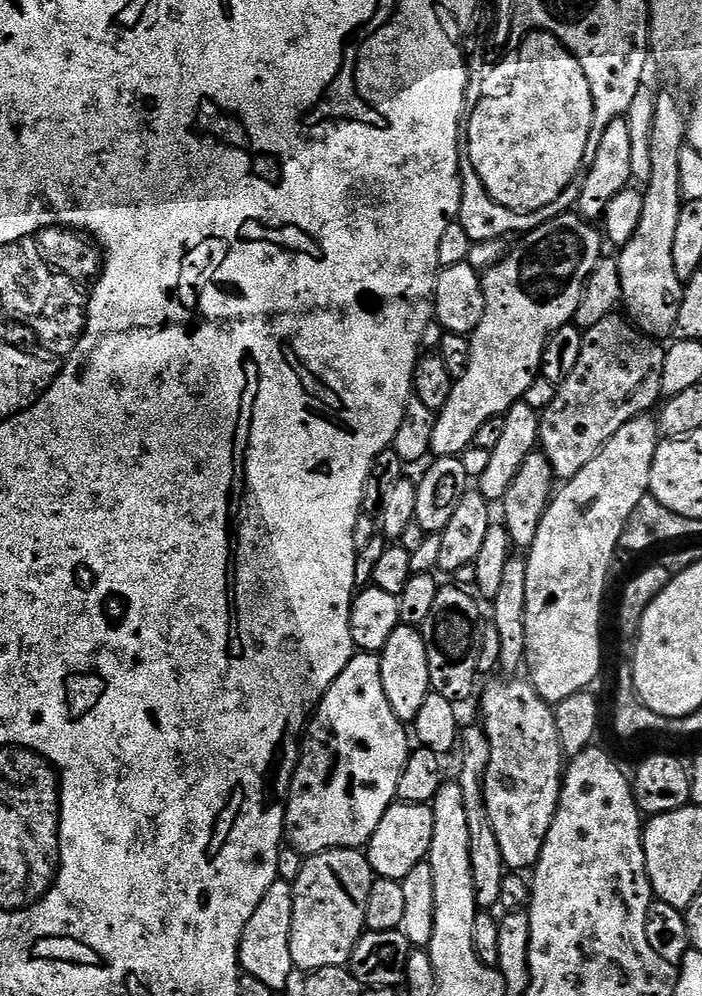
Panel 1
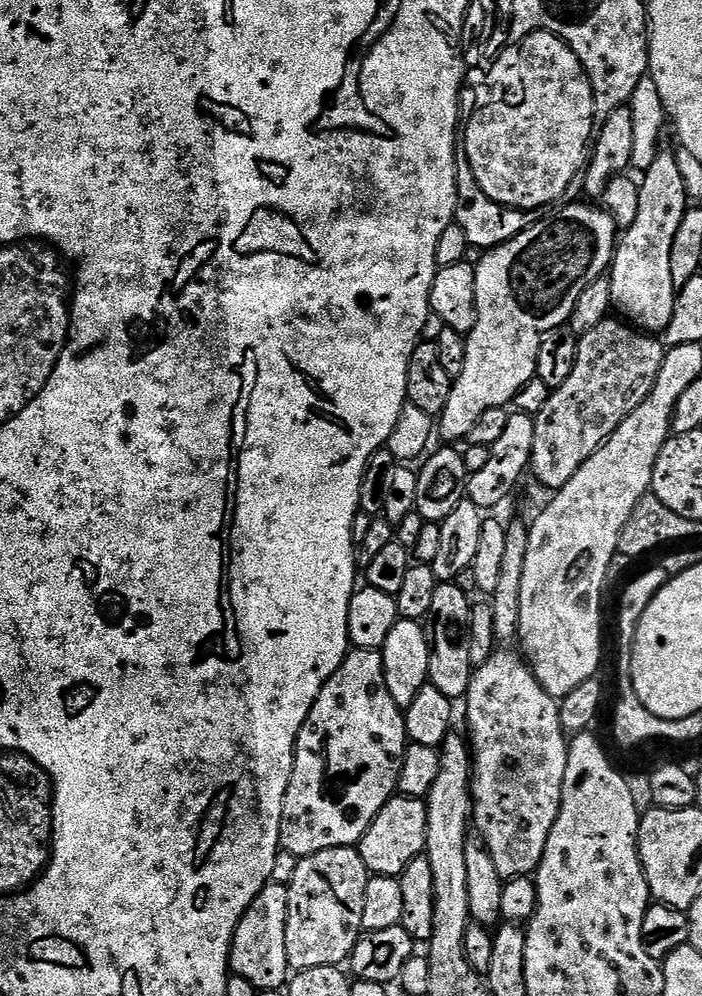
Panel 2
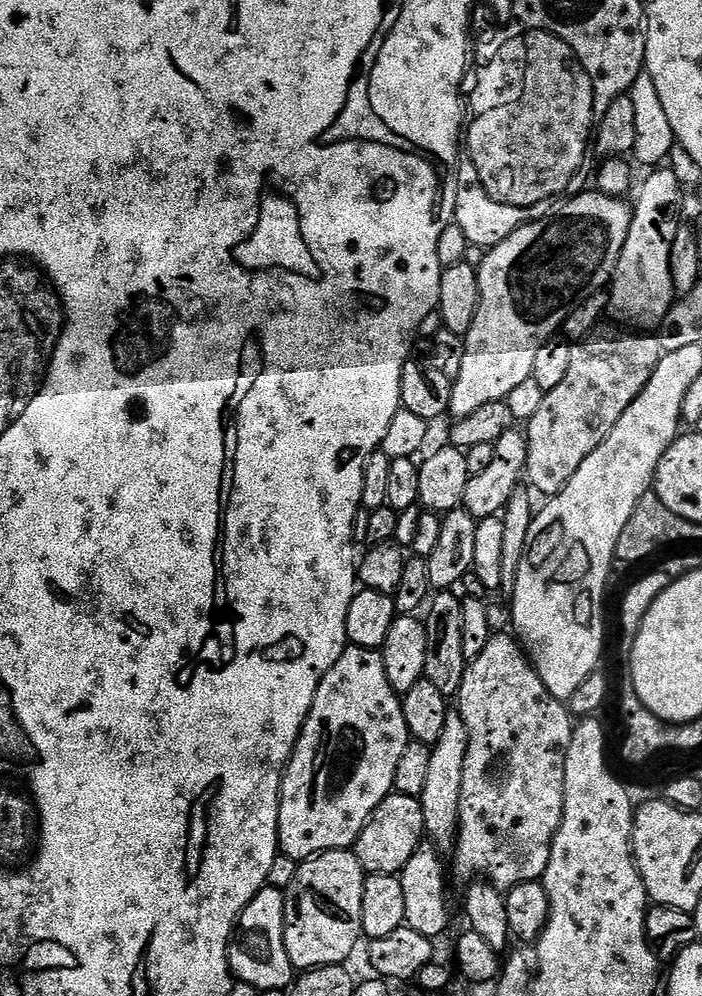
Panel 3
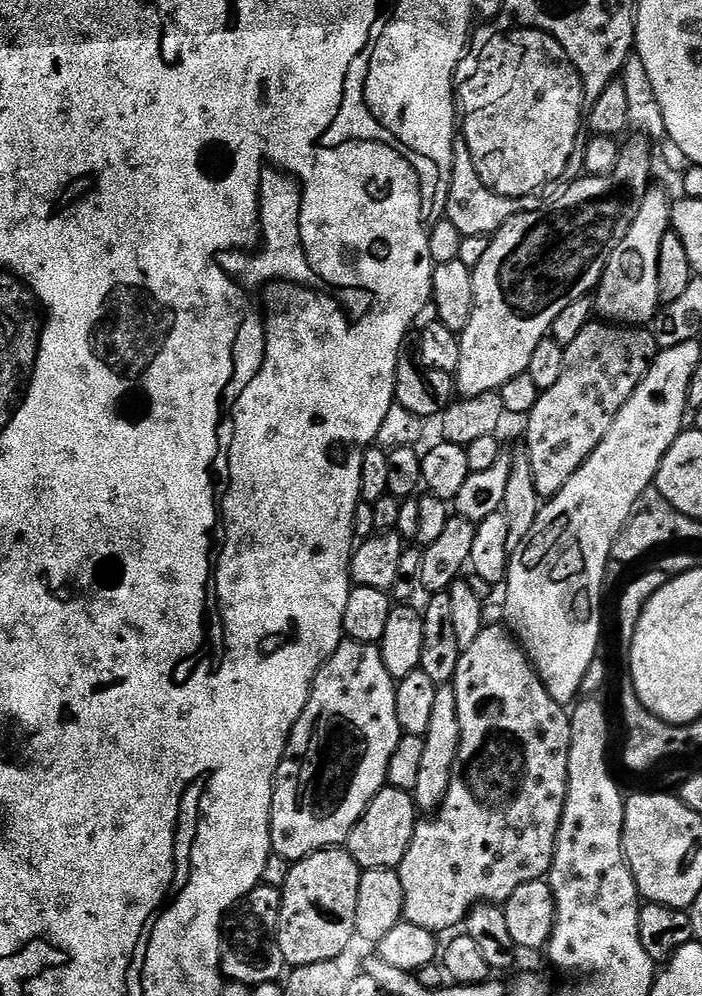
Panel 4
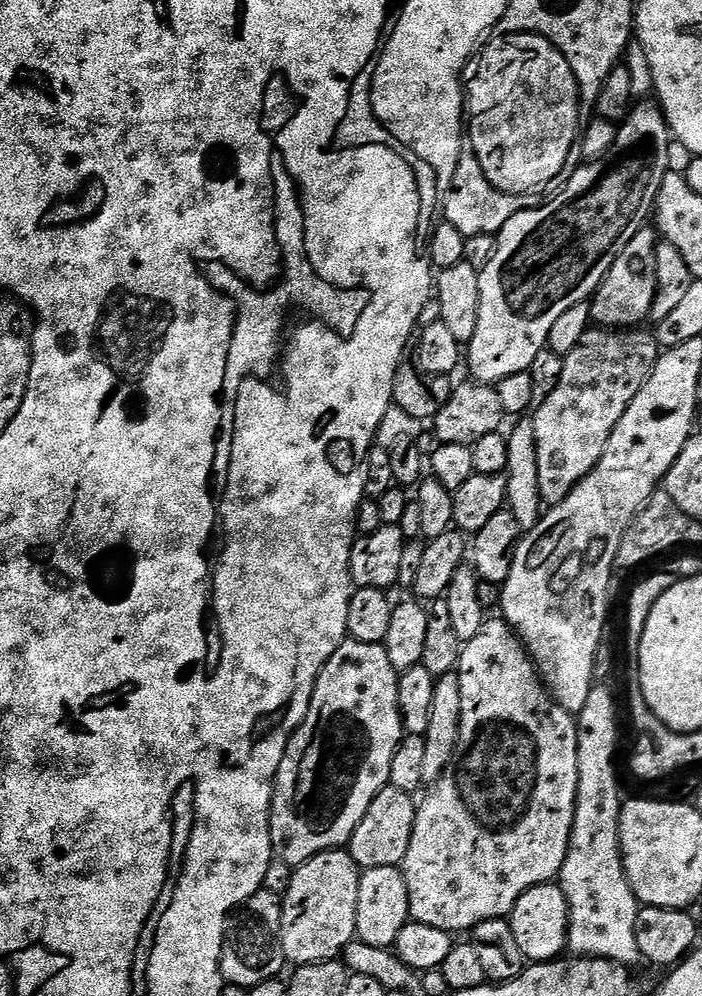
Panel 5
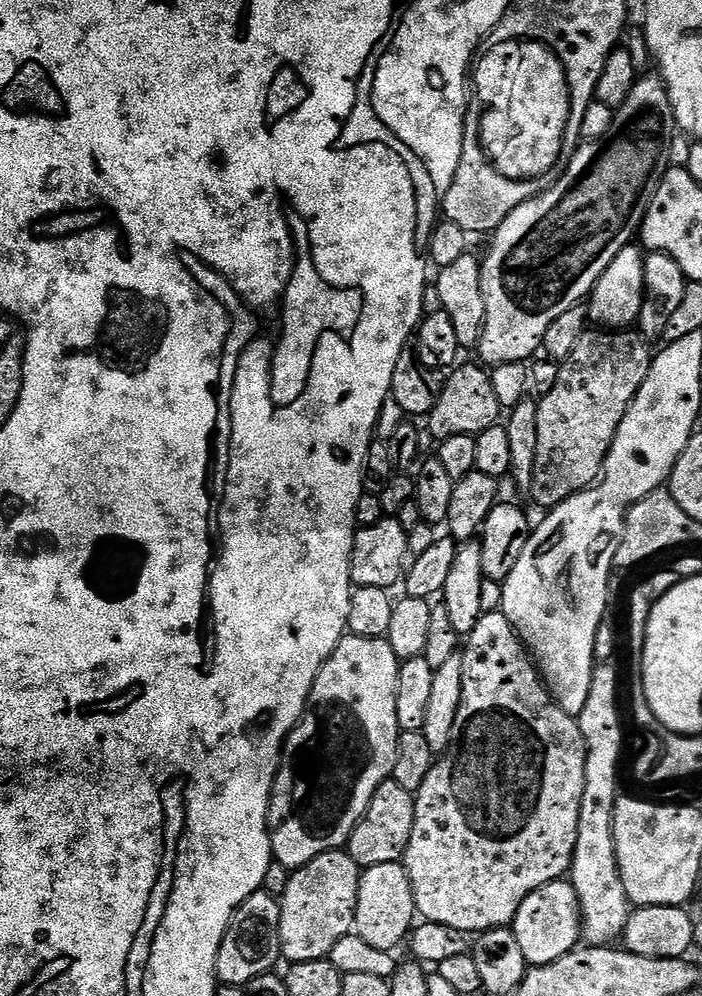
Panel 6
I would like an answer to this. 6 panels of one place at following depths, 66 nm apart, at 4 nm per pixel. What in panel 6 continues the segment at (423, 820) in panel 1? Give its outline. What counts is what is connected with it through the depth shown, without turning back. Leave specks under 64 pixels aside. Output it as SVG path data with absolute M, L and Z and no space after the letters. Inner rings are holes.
M389 778L373 790L368 808L359 817L348 836L346 843L348 857L362 870L386 862L397 862L403 857L413 826L415 801L413 793L407 792L399 783L403 784L399 779Z

